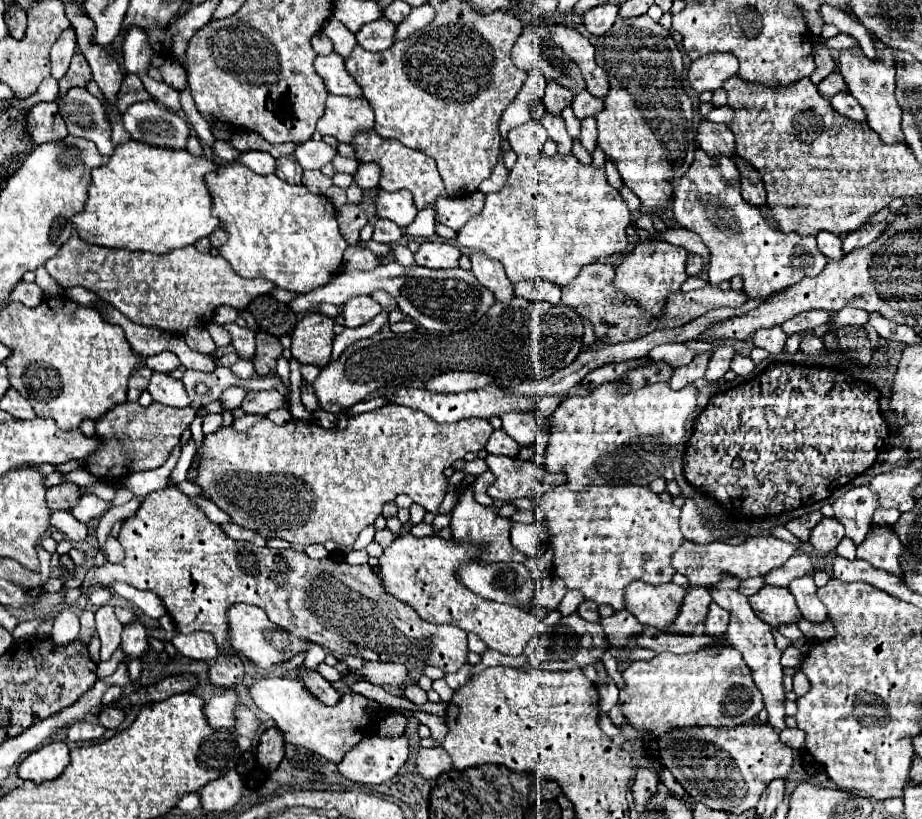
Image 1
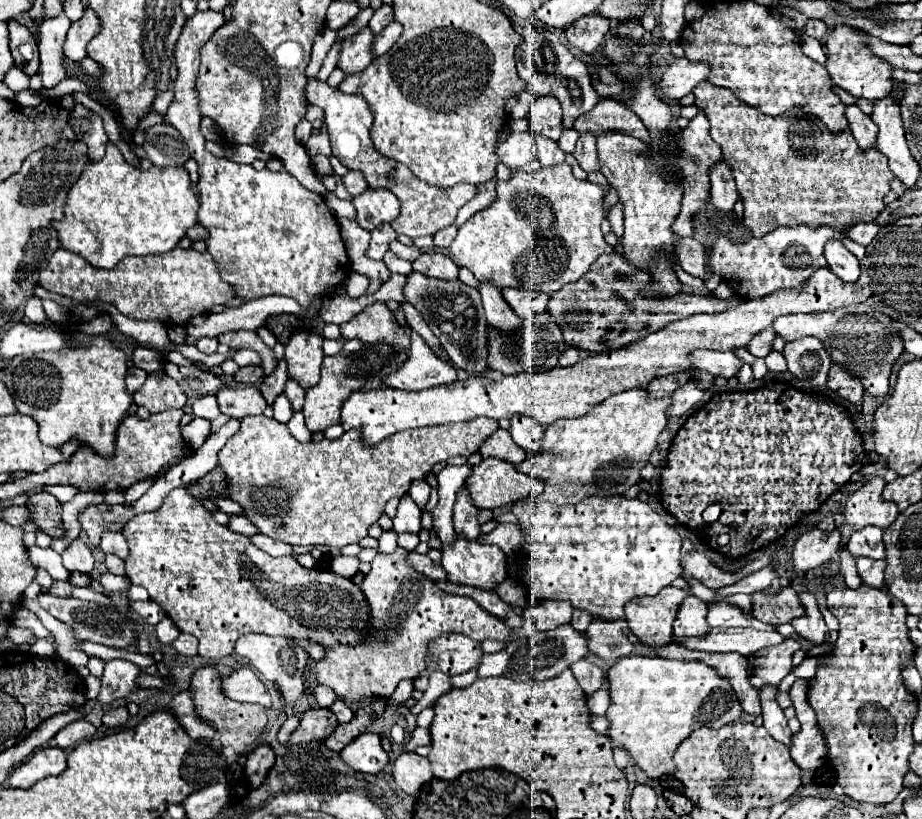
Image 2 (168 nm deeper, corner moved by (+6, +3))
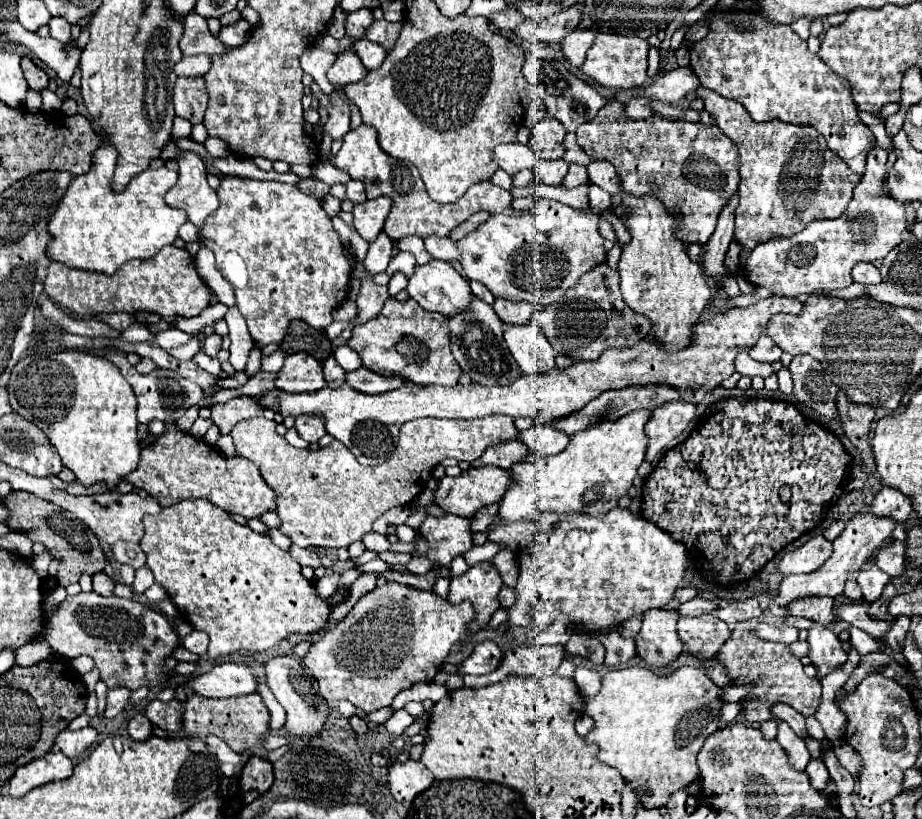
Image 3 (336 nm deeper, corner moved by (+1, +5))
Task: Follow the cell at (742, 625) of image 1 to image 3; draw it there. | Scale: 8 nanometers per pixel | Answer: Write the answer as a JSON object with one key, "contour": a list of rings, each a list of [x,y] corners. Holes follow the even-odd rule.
{"contour":[[[783,720],[777,722],[777,730],[779,730],[779,732],[777,732],[777,740],[779,740],[779,744],[787,750],[791,764],[793,764],[797,770],[805,770],[805,766],[807,766],[807,762],[809,762],[809,758],[811,758],[811,754],[809,754],[805,742],[791,730],[791,726],[789,726],[787,722],[783,722]]]}

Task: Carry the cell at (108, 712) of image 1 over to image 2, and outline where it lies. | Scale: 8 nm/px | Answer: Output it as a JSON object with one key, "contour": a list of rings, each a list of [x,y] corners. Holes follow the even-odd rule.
{"contour":[[[118,706],[118,708],[110,708],[110,710],[104,714],[102,720],[104,720],[106,726],[120,728],[120,726],[124,726],[124,724],[128,722],[128,718],[130,718],[130,714],[128,714],[126,706]]]}

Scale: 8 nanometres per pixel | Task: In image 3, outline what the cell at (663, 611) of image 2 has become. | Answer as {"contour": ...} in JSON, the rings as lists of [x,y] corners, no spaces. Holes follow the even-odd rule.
{"contour":[[[647,610],[641,630],[635,638],[637,654],[651,666],[665,666],[683,652],[683,642],[677,634],[677,610]]]}

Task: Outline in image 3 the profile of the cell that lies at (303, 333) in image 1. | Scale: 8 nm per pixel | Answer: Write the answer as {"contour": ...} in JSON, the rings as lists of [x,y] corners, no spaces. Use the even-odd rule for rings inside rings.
{"contour":[[[291,354],[285,358],[283,368],[275,380],[275,386],[283,392],[315,392],[327,386],[321,364],[311,354]]]}

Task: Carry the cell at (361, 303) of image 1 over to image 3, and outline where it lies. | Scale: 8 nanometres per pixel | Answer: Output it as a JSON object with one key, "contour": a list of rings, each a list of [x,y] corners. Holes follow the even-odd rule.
{"contour":[[[387,298],[383,310],[375,318],[353,328],[353,336],[347,344],[359,352],[363,366],[387,376],[397,374],[419,386],[455,386],[461,376],[461,368],[449,350],[447,318],[443,314],[423,310],[411,298],[407,302]]]}

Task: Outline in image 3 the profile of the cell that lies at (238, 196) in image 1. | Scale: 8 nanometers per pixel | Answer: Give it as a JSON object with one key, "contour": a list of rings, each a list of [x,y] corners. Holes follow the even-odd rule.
{"contour":[[[223,176],[217,196],[221,204],[203,224],[203,246],[215,254],[217,270],[233,286],[237,308],[247,320],[251,338],[259,344],[281,342],[289,322],[295,318],[305,320],[315,330],[325,330],[333,322],[331,312],[335,306],[347,298],[351,262],[321,200],[303,194],[297,184],[239,176]]]}

